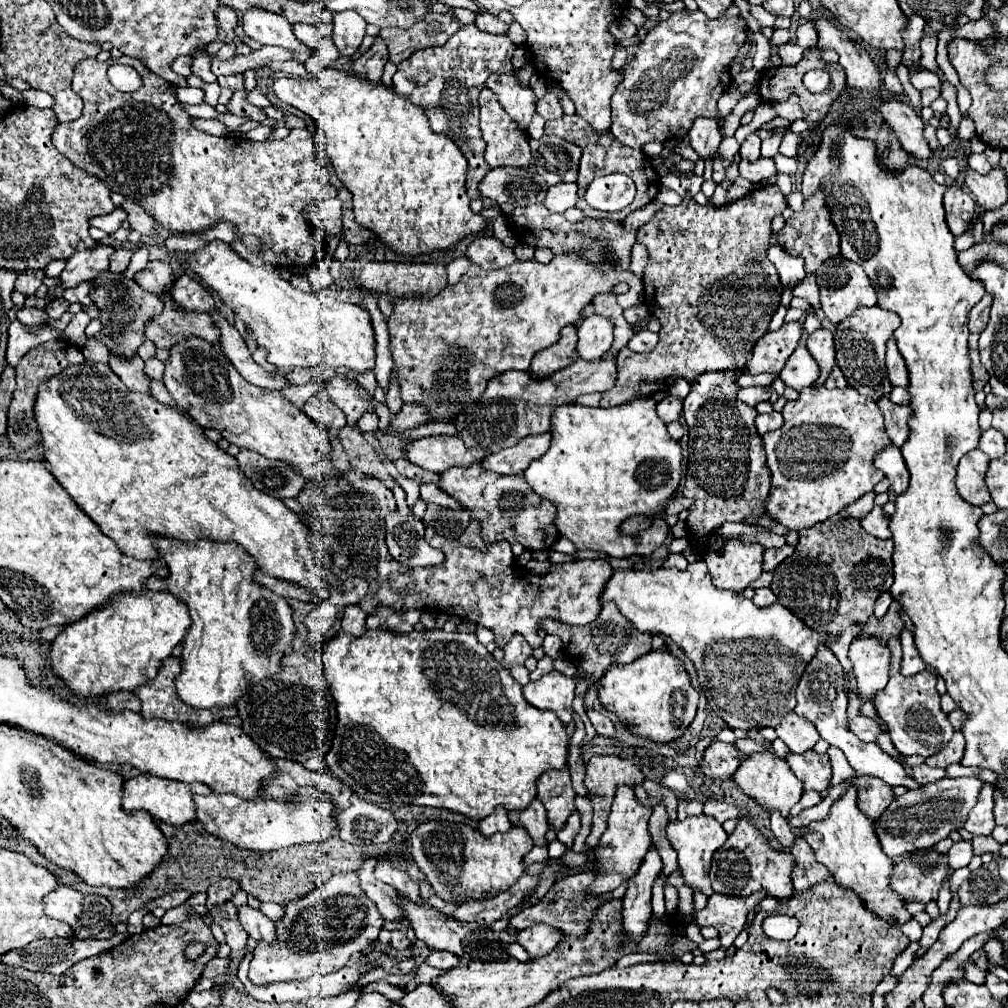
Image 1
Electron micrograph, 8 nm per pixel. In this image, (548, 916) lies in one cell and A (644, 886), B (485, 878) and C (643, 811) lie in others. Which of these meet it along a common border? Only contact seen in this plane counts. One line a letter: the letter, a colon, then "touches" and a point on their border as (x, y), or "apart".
A: touches (625, 889)
B: apart
C: touches (608, 891)

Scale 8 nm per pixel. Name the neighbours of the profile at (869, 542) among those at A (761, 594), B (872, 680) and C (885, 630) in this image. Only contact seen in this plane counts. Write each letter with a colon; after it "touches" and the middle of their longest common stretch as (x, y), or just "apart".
A: touches (773, 592)
B: touches (848, 655)
C: touches (864, 623)

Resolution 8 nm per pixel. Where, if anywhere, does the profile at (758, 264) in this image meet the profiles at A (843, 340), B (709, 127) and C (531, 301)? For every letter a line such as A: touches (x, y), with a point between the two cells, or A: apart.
A: apart
B: apart
C: touches (643, 287)

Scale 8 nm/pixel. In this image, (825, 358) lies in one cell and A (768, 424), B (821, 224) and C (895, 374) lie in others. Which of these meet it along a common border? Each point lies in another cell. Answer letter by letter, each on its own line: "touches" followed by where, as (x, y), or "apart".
A: apart
B: apart
C: apart

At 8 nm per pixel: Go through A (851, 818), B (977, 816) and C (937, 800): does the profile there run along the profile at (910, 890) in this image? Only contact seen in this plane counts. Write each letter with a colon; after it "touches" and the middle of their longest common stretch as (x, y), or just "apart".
A: touches (893, 889)
B: apart
C: touches (913, 851)

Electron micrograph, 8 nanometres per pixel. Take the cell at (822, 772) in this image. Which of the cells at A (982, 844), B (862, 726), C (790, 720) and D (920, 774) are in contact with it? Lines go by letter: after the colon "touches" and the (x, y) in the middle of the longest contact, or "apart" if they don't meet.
A: apart
B: apart
C: touches (801, 752)
D: apart

